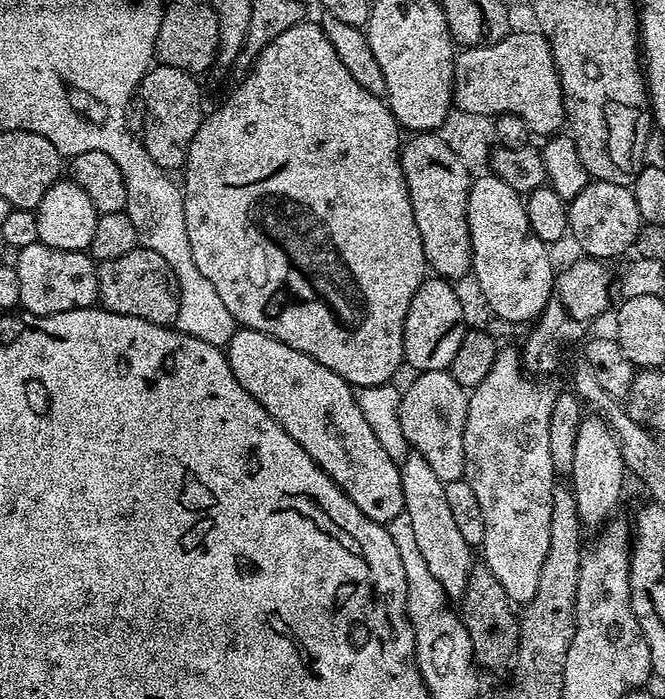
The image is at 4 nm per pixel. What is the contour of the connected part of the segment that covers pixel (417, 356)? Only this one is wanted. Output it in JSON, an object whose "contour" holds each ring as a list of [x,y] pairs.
{"contour":[[[425,278],[422,286],[410,298],[410,310],[406,310],[404,323],[404,364],[421,372],[442,372],[451,369],[458,342],[466,331],[464,304],[453,285],[443,278]]]}

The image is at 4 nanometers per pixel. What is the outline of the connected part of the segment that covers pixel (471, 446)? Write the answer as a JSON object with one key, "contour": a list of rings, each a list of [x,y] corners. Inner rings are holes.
{"contour":[[[501,347],[496,353],[486,378],[482,378],[482,382],[478,382],[478,386],[468,392],[468,409],[466,410],[466,430],[464,431],[466,466],[464,467],[464,479],[467,480],[470,490],[474,490],[474,494],[478,498],[478,506],[482,506],[482,518],[486,518],[486,534],[482,545],[482,551],[484,551],[483,563],[494,574],[494,578],[498,578],[498,582],[502,582],[502,590],[506,590],[508,597],[520,606],[533,600],[538,590],[538,578],[542,574],[542,566],[546,562],[546,554],[550,550],[550,522],[552,507],[554,506],[554,490],[558,483],[558,473],[550,454],[550,418],[554,392],[551,392],[544,384],[547,383],[541,382],[525,372],[521,353],[517,349],[515,352],[512,348]]]}

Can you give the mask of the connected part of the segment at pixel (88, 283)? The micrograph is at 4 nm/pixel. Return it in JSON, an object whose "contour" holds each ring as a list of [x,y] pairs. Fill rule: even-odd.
{"contour":[[[39,243],[20,249],[15,269],[22,289],[19,307],[35,316],[62,314],[66,310],[91,308],[97,303],[98,264],[87,251],[58,250]]]}

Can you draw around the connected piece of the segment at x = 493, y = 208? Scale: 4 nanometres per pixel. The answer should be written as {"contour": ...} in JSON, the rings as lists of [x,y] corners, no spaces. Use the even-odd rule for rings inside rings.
{"contour":[[[485,174],[485,176],[476,176],[473,179],[470,190],[468,191],[468,225],[470,226],[470,242],[472,243],[472,271],[471,275],[476,276],[476,284],[480,287],[480,292],[484,295],[484,300],[488,303],[488,308],[492,311],[491,315],[498,320],[504,320],[510,326],[516,324],[524,324],[535,321],[541,314],[542,310],[548,305],[548,299],[554,295],[554,267],[552,268],[552,260],[548,257],[550,252],[549,245],[542,242],[542,238],[538,238],[538,234],[534,234],[534,230],[530,230],[530,218],[526,218],[526,206],[524,205],[525,197],[514,190],[514,186],[506,186],[506,182],[502,182],[502,178]]]}

